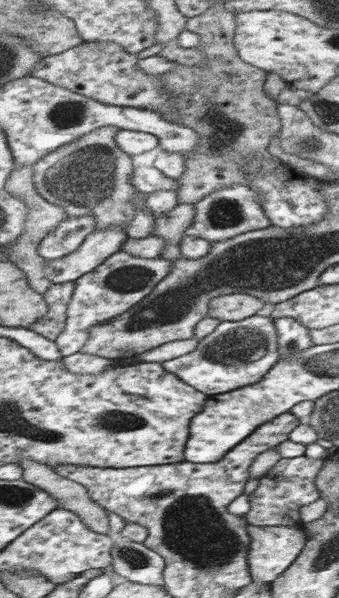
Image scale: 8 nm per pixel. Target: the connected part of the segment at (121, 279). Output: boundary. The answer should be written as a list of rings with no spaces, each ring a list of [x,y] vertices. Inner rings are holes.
[[[121,250],[112,255],[105,265],[76,281],[77,289],[70,303],[67,328],[57,341],[64,357],[83,353],[83,348],[92,339],[92,335],[88,333],[94,329],[94,326],[127,314],[129,310],[149,297],[153,289],[156,289],[156,286],[167,278],[174,263],[174,261],[169,262],[160,257],[146,259],[136,256]]]

